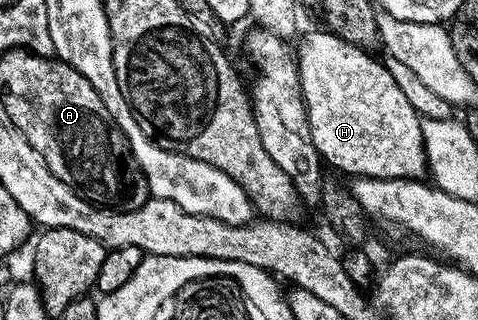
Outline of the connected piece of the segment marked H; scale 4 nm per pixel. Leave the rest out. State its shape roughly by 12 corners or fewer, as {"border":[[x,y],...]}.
{"border":[[326,29],[296,52],[312,141],[350,177],[421,180],[421,117]]}

